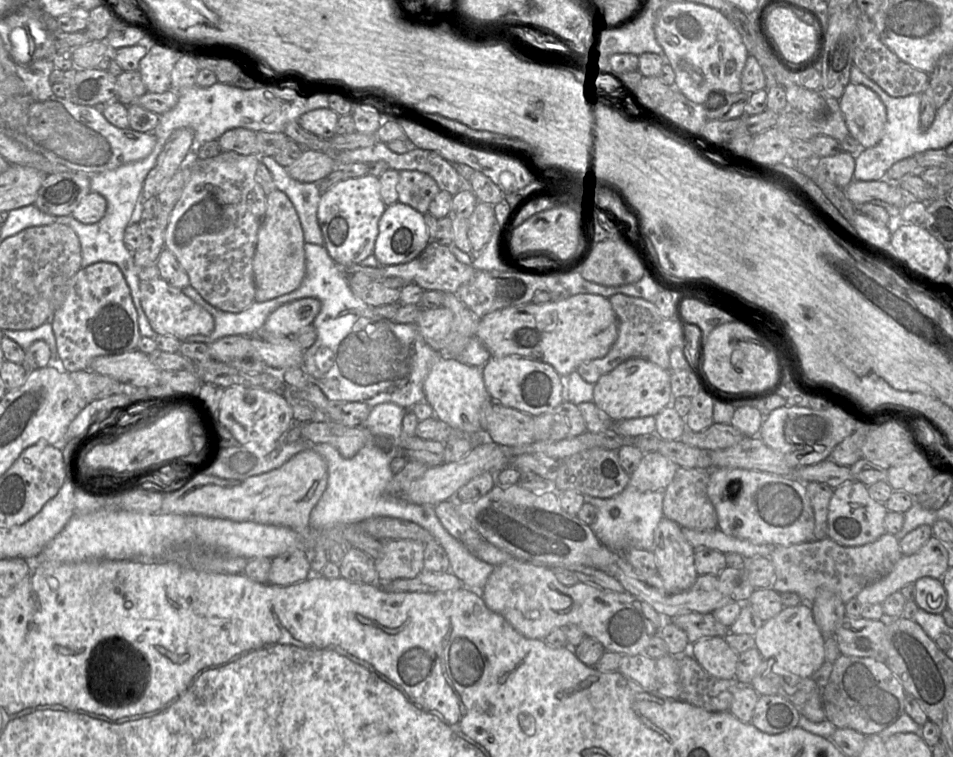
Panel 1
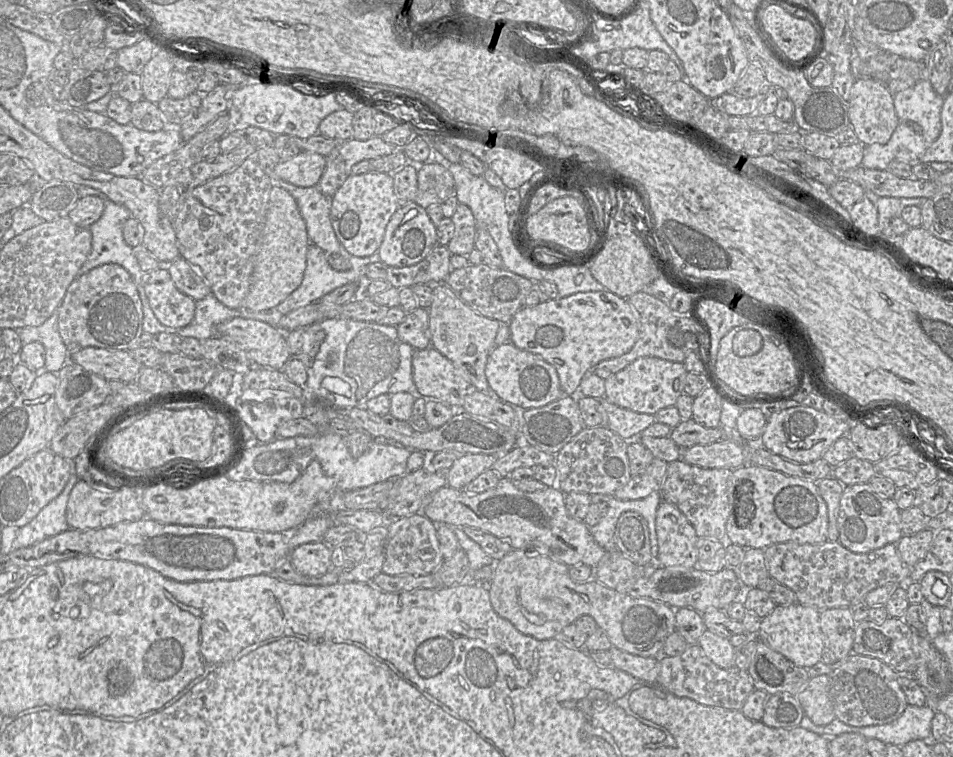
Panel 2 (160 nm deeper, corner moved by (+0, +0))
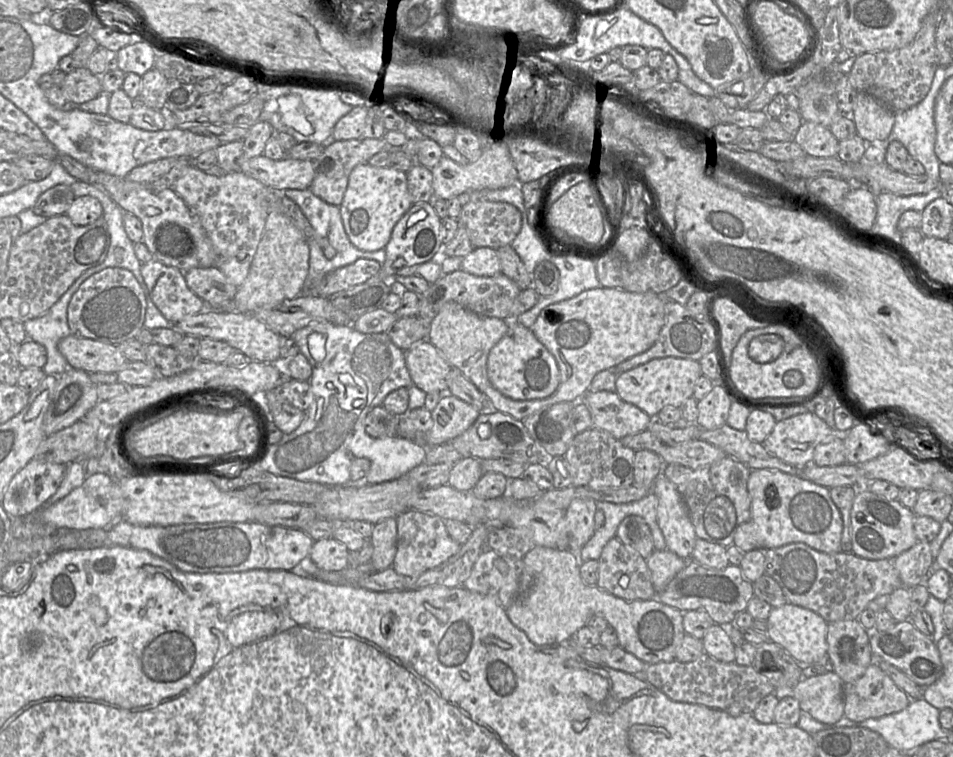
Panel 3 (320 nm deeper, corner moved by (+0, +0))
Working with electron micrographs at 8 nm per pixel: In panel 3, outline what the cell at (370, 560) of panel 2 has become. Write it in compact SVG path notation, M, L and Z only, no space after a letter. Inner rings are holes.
M389 517L373 524L370 541L373 545L373 554L369 563L375 571L391 568L396 554L396 518Z

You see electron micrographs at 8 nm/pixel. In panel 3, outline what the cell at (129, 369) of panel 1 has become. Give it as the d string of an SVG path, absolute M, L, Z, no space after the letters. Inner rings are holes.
M72 334L59 341L58 349L69 368L87 373L117 373L128 362L117 345Z

